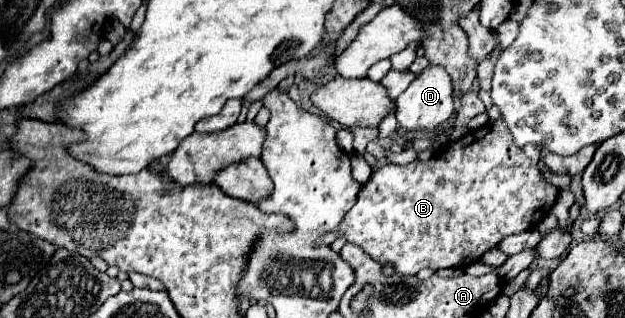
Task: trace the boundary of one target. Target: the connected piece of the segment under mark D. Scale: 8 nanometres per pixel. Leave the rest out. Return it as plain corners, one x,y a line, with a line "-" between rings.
428,66
396,100
396,120
406,132
434,132
454,114
450,76
442,66

